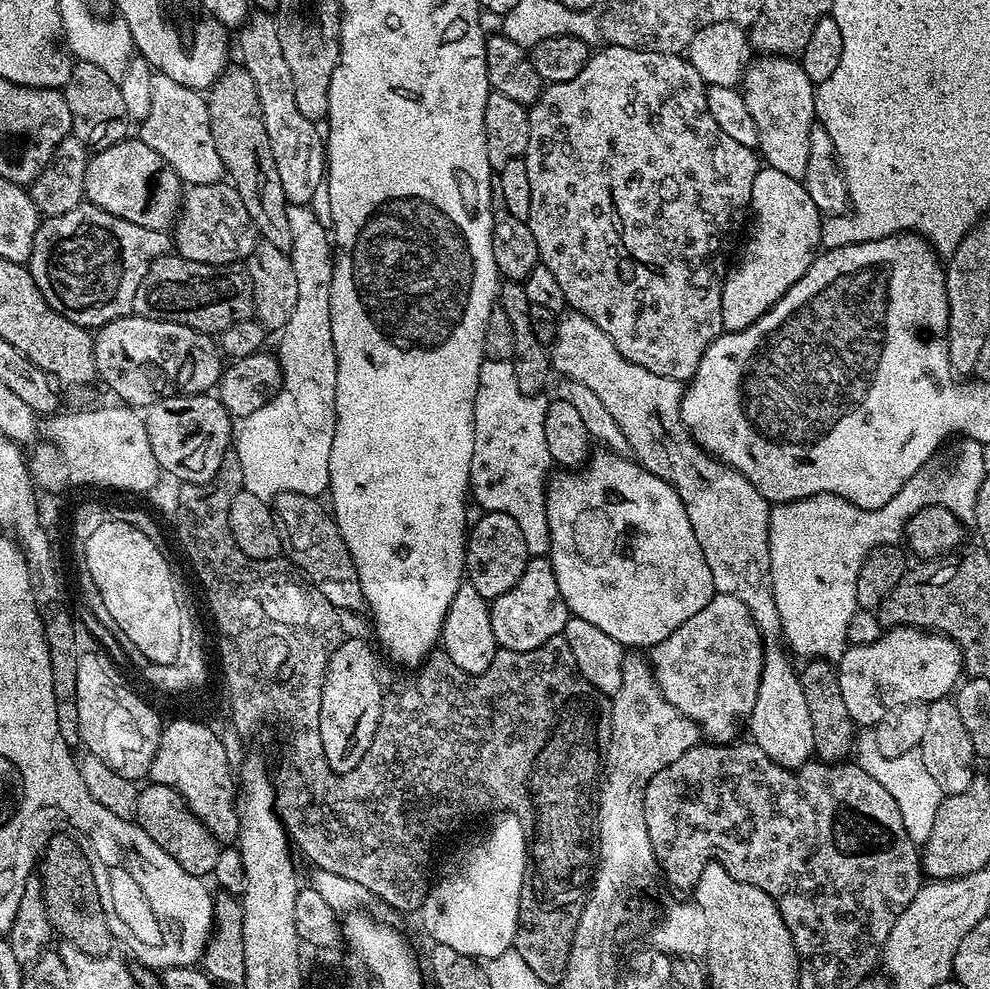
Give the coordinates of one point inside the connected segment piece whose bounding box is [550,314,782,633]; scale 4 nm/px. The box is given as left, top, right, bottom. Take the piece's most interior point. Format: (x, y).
(730, 516)

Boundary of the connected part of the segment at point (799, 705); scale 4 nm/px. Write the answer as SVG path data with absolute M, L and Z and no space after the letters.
M769 647L762 657L760 669L760 689L756 705L750 717L750 725L754 735L754 743L762 750L775 764L779 764L785 770L803 768L814 756L814 730L810 726L810 710L806 702L804 685L800 683L797 669L792 669L792 664L776 648Z

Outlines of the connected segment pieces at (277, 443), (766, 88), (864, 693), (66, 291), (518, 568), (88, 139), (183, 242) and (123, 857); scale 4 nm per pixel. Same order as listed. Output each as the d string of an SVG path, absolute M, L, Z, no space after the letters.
M292 206L288 209L288 217L290 218L290 230L292 231L292 239L294 241L294 263L296 266L296 275L299 276L298 282L298 306L294 306L294 314L290 314L290 322L286 322L286 326L282 330L284 336L280 340L280 352L278 351L278 359L280 362L280 370L284 374L284 383L280 385L279 392L272 397L270 402L266 402L266 406L262 406L262 410L258 410L254 414L250 414L246 418L248 428L239 429L238 441L234 446L234 454L239 457L240 465L243 468L244 488L247 491L258 494L258 498L271 501L282 492L297 492L303 496L319 497L319 492L327 493L330 488L330 465L332 463L332 443L334 442L334 434L336 433L336 347L332 341L332 327L330 326L330 298L332 297L332 270L334 267L334 252L330 247L330 236L324 233L324 228L320 225L318 217L312 213L313 209L308 206Z
M760 54L760 55L757 55L757 57L758 57L757 60L754 61L753 64L751 61L751 63L749 63L747 65L747 67L745 67L743 69L743 72L742 72L742 95L743 95L744 101L746 102L746 110L750 110L750 118L754 118L754 126L756 127L756 129L758 130L758 134L760 135L760 142L758 145L759 151L762 153L762 156L763 156L762 151L764 151L764 156L766 159L768 159L768 160L765 160L767 167L773 168L774 170L782 170L783 172L789 172L789 174L791 174L791 176L794 177L796 180L803 181L804 175L806 175L806 164L808 162L808 159L810 158L810 130L812 129L812 125L818 116L816 113L816 94L814 91L814 82L806 74L806 70L800 64L799 59L793 58L791 56L785 56L783 54Z
M897 626L885 631L878 642L870 646L851 646L839 657L838 675L842 686L842 698L846 698L846 710L850 710L857 725L875 725L882 716L880 708L899 710L913 702L943 700L957 687L962 676L962 657L956 641L936 630L908 627Z
M84 202L79 208L70 210L61 216L49 216L41 219L40 226L36 230L36 238L32 243L32 254L26 261L26 267L31 272L34 282L38 286L41 293L43 293L48 304L56 312L60 313L64 319L79 324L81 328L89 330L99 330L102 325L109 324L110 321L116 320L119 316L127 316L133 311L132 308L138 304L138 297L140 296L140 283L146 278L146 274L150 270L150 266L155 260L162 255L165 255L170 248L170 236L167 231L159 232L158 230L150 230L146 226L138 226L134 222L126 222L122 218L118 218L114 214L110 214L106 210L94 207L93 204Z
M484 512L481 517L473 528L471 525L467 533L464 566L467 583L472 584L484 600L491 602L506 594L520 581L522 574L528 569L530 553L518 522L514 522L510 514Z
M77 59L73 63L68 83L64 85L62 91L66 98L66 106L70 106L71 135L78 137L85 148L89 150L109 148L129 135L130 119L122 90L119 83L101 67L90 61Z
M231 183L189 184L183 189L180 211L174 221L174 248L182 258L190 262L236 266L247 261L257 243L256 223L250 218L250 210L246 210L238 190L232 187Z
M81 776L78 778L76 797L59 800L50 806L54 812L66 817L82 837L91 862L95 885L98 886L99 900L113 937L119 943L121 941L129 946L131 952L140 959L139 963L149 969L163 970L197 965L203 959L215 923L214 896L206 888L206 882L201 877L182 870L178 862L170 858L135 821L113 814L100 802L94 801Z

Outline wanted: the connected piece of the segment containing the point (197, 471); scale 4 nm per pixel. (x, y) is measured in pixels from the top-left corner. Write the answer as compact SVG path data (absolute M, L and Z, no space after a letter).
M177 394L157 400L146 412L148 437L161 469L185 484L209 484L234 440L233 417L212 394Z

